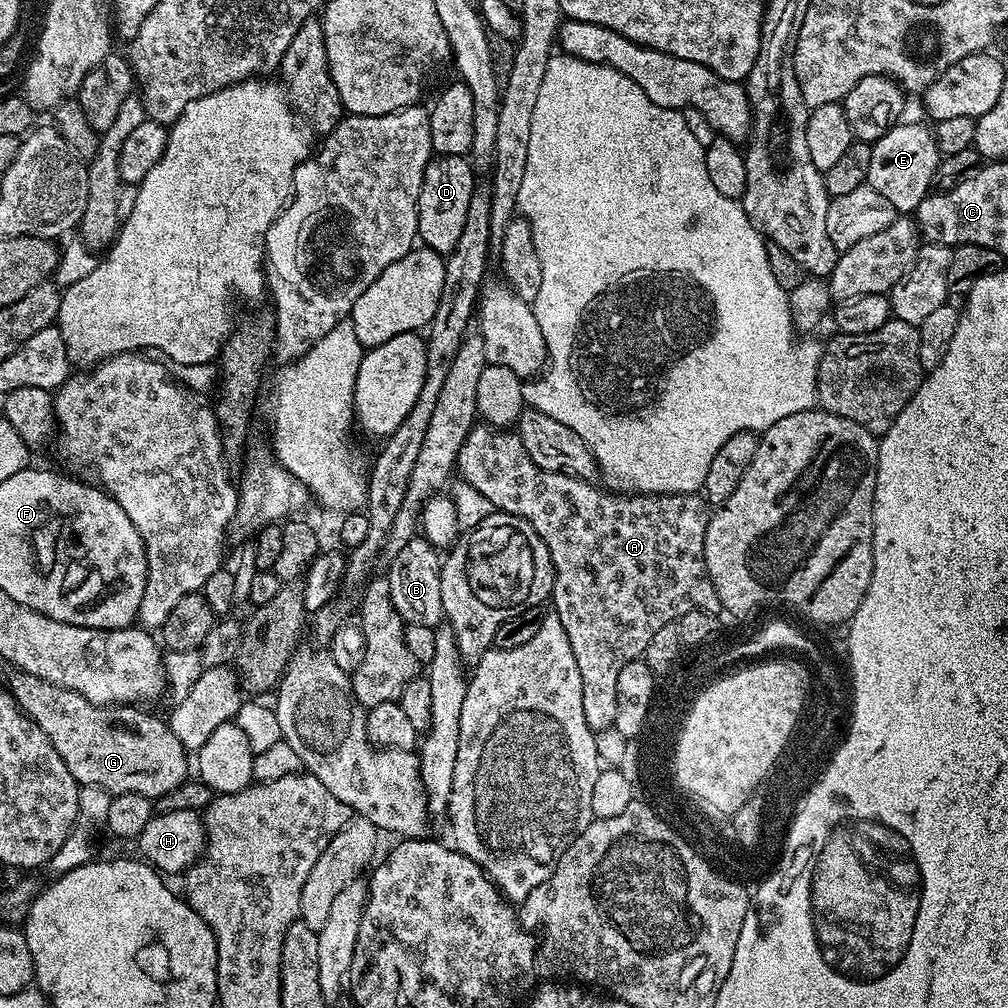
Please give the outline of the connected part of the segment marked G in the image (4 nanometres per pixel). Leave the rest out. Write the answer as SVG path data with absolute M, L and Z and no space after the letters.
M17 671L6 681L6 687L16 699L16 705L50 738L54 750L66 762L66 770L74 774L77 784L93 784L104 788L112 796L118 794L142 794L153 798L161 797L179 789L188 776L189 753L178 742L171 728L163 719L151 716L148 712L139 712L136 706L105 706L92 704L82 694L69 688L46 682L37 676Z

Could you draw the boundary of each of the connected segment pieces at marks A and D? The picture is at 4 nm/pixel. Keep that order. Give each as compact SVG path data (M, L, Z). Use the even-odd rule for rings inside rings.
M483 422L477 423L468 434L461 452L457 456L458 472L464 476L463 483L474 486L476 490L491 503L493 509L509 512L528 520L534 526L539 536L546 542L548 553L552 555L552 566L556 574L556 580L552 584L550 604L553 604L554 615L562 622L566 630L566 638L570 638L570 646L574 650L574 662L578 662L578 674L582 674L582 710L586 713L586 722L592 727L592 731L603 734L616 723L618 714L618 674L622 666L631 660L639 660L643 657L646 646L650 646L650 638L662 630L662 626L679 620L682 614L687 612L707 612L716 614L721 611L720 599L714 590L714 582L710 582L710 574L706 570L704 561L704 543L706 542L706 526L710 515L710 505L703 495L691 492L674 492L671 494L628 494L632 496L615 496L612 492L603 492L595 488L595 483L581 480L575 476L567 476L564 472L547 472L537 466L530 458L526 446L520 441L519 435L512 430L497 430ZM682 546L688 548L688 568L682 568ZM654 580L670 580L670 596L654 596ZM638 592L648 594L654 598L654 602L636 602L636 612L626 612L626 622L620 622L620 600L638 600Z
M433 155L428 161L418 198L420 213L416 227L423 247L449 254L458 246L458 240L462 238L462 230L466 226L467 211L470 210L470 198L478 187L475 174L477 175L473 165L462 156Z

